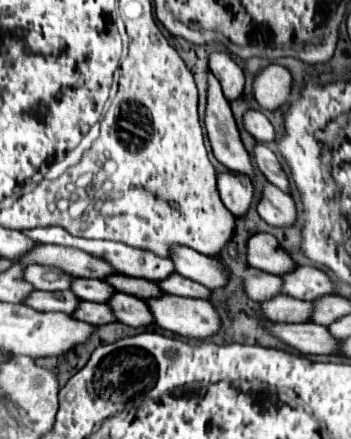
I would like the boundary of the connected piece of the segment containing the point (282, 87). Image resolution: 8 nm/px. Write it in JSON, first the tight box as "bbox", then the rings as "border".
{"bbox":[253,65,293,111],"border":[[[269,65],[259,71],[253,83],[257,103],[267,111],[277,111],[291,95],[293,77],[281,65]]]}

